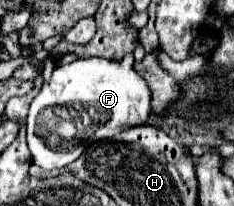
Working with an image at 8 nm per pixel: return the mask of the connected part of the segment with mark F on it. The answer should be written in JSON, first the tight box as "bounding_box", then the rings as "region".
{"bounding_box":[27,53,151,170],"region":[[[133,53],[121,62],[107,58],[77,58],[57,66],[27,116],[27,144],[32,162],[44,170],[62,169],[75,162],[87,144],[113,138],[127,128],[143,126],[151,116],[151,88],[135,72]]]}

